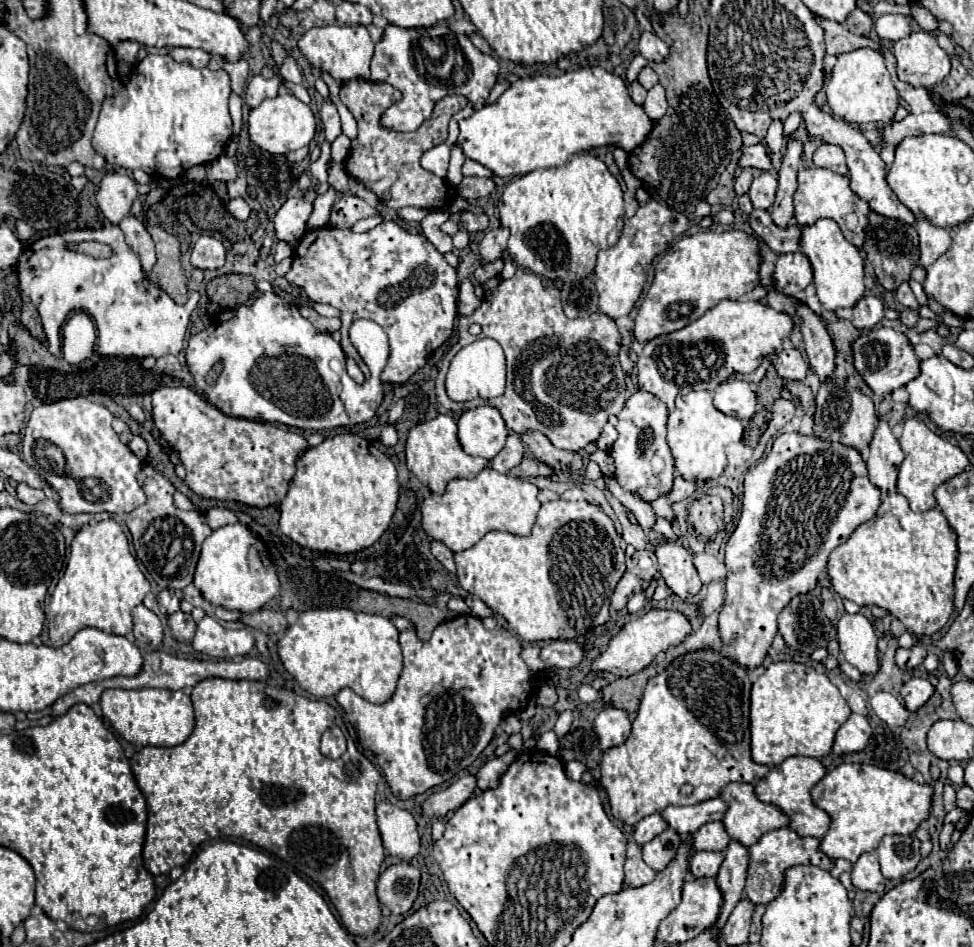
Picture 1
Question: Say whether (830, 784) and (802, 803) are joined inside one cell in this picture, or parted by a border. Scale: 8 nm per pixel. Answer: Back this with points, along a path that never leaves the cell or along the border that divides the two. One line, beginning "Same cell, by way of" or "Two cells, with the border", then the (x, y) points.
Two cells, with the border (819, 839), (822, 839), (828, 831), (830, 817), (812, 802), (810, 792), (824, 778), (828, 770)

